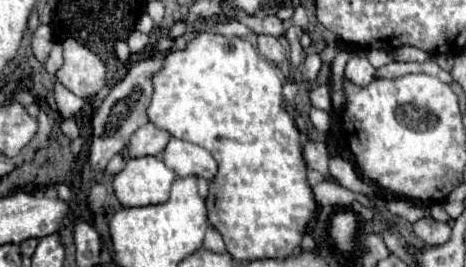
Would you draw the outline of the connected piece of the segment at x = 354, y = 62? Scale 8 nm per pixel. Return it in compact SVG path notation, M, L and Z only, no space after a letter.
M355 54L345 66L345 76L353 84L359 84L359 86L367 86L375 78L375 74L377 74L377 70L371 66L367 56L363 56L363 54Z

